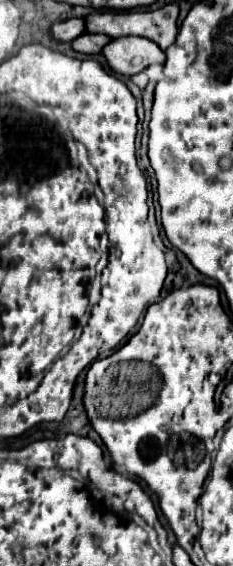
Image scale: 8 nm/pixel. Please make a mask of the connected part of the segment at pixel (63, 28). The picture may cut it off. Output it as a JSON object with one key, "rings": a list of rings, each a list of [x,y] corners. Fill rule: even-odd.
{"rings":[[[69,18],[65,22],[53,24],[53,28],[51,28],[51,34],[63,42],[71,42],[77,36],[81,36],[83,32],[85,32],[85,18]]]}

